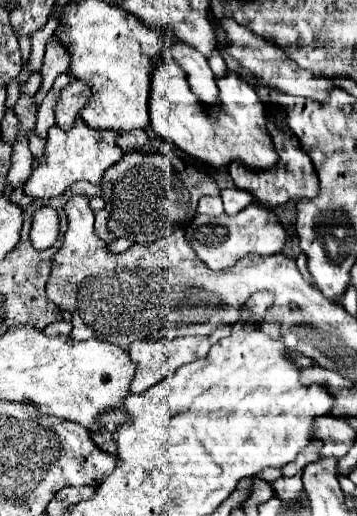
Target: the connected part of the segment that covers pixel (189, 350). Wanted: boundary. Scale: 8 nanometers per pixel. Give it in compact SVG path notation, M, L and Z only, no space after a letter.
M141 340L133 342L129 356L135 362L135 376L131 378L129 392L141 394L155 382L169 378L183 364L203 358L201 344L195 340Z

